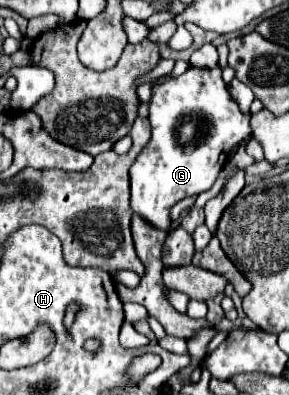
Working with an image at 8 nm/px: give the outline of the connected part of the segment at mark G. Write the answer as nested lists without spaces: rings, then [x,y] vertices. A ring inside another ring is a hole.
[[[191,66],[187,72],[175,78],[167,78],[161,84],[151,88],[149,102],[149,122],[151,122],[151,140],[141,150],[133,166],[129,168],[131,176],[131,208],[141,214],[155,228],[169,230],[171,218],[169,210],[177,202],[189,196],[199,196],[207,192],[219,172],[223,170],[231,148],[253,136],[249,118],[251,114],[243,114],[237,102],[231,98],[227,84],[221,78],[221,70],[203,70]],[[183,114],[203,114],[207,122],[211,122],[211,138],[203,142],[203,146],[195,146],[195,150],[183,150],[183,146],[175,146],[175,122],[183,118]]]

